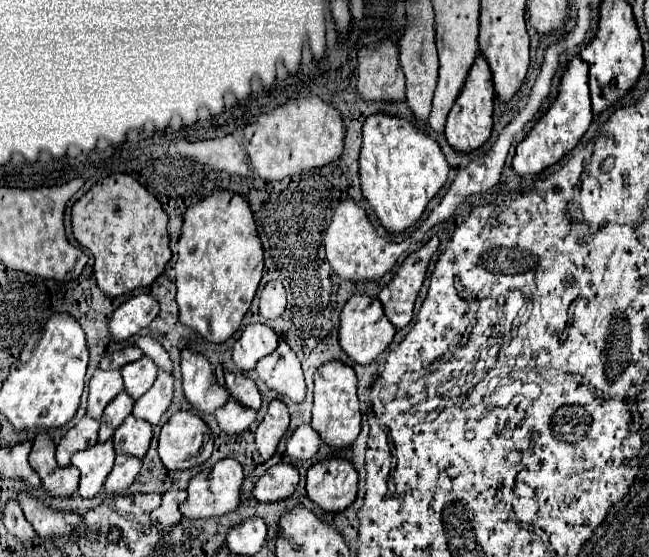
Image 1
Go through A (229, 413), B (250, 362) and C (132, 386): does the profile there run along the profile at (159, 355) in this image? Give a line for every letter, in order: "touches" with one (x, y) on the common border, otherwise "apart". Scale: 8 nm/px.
A: apart
B: apart
C: touches (152, 360)

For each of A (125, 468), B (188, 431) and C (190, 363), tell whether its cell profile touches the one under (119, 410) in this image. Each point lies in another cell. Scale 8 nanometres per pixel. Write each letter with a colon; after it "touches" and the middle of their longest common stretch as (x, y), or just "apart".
A: apart
B: apart
C: apart

